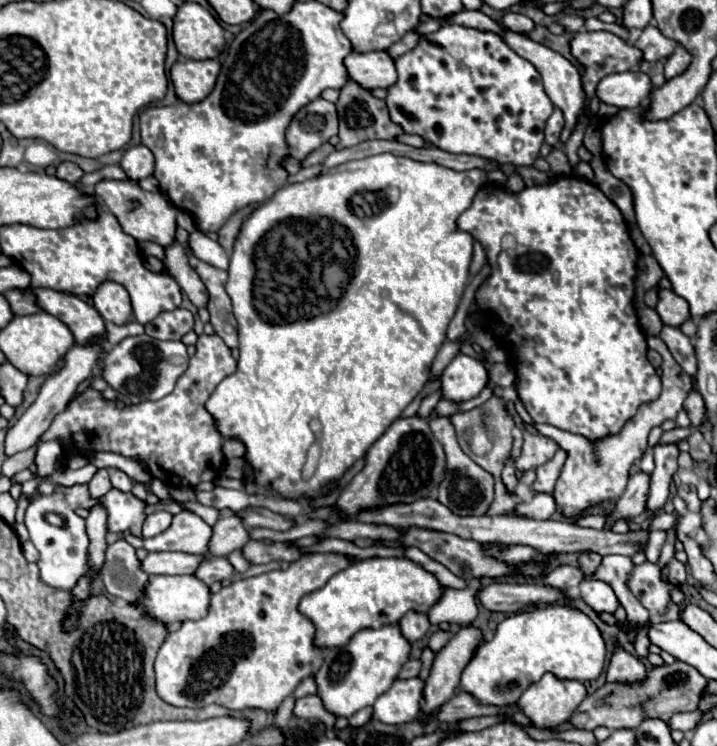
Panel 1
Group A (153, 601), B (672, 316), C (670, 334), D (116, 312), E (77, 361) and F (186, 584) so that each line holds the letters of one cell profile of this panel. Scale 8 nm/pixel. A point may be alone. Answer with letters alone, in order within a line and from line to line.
A F
B
C
D
E

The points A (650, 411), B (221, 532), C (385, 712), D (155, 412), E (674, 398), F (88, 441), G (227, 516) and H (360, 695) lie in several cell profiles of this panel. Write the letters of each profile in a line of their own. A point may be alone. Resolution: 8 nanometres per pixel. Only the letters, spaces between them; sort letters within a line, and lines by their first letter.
A E
B G
C
D F
H

